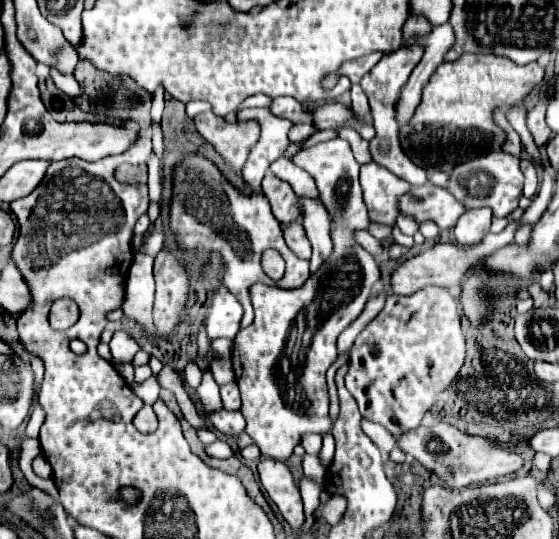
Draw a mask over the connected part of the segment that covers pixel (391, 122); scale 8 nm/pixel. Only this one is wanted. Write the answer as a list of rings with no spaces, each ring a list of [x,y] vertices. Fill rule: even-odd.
[[[411,36],[407,40],[403,40],[401,48],[385,54],[377,66],[367,72],[361,80],[361,88],[369,100],[371,106],[371,116],[373,116],[373,126],[375,126],[375,138],[369,142],[369,150],[371,150],[371,158],[373,162],[385,166],[389,172],[397,174],[399,178],[407,180],[411,186],[421,186],[427,182],[425,170],[415,166],[405,154],[403,150],[399,150],[399,140],[397,140],[397,132],[399,132],[399,124],[397,124],[397,100],[401,96],[401,88],[407,84],[413,68],[419,64],[421,56],[425,50],[425,42],[419,36]]]

